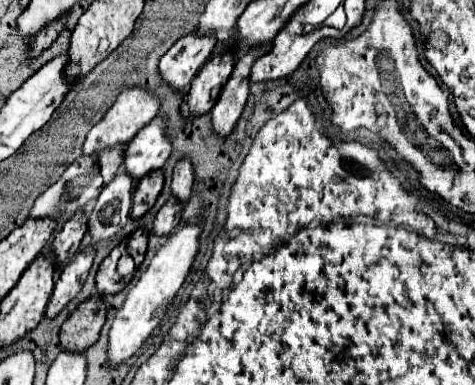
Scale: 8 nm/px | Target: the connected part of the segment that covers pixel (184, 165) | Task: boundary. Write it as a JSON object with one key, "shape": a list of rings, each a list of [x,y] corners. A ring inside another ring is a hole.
{"shape":[[[180,161],[174,167],[174,175],[172,175],[172,197],[184,205],[192,195],[192,183],[194,183],[192,163]]]}

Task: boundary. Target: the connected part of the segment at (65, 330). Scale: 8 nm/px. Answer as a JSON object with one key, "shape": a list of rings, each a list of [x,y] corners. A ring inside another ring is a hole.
{"shape":[[[92,297],[64,321],[60,329],[60,347],[66,351],[84,353],[100,335],[106,319],[106,305],[100,297]]]}

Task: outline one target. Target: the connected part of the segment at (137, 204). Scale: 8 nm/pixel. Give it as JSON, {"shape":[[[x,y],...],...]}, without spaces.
{"shape":[[[152,171],[142,181],[138,181],[134,199],[132,199],[132,211],[130,211],[134,221],[138,221],[142,215],[146,215],[152,209],[152,205],[156,203],[156,197],[162,191],[162,183],[164,183],[162,171]]]}

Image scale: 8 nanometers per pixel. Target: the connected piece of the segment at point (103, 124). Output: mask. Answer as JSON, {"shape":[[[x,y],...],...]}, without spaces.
{"shape":[[[126,89],[118,95],[118,99],[114,101],[114,105],[108,109],[108,113],[102,117],[102,121],[98,121],[84,145],[82,145],[82,155],[94,155],[96,151],[102,151],[102,149],[108,149],[108,147],[118,147],[118,145],[126,145],[142,127],[146,127],[158,113],[158,99],[154,99],[152,95],[148,95],[146,91],[142,89]]]}

